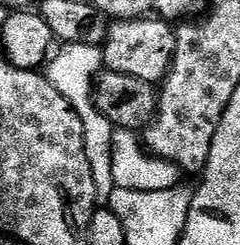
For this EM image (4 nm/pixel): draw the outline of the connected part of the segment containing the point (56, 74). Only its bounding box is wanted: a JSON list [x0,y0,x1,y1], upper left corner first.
[44,44,116,204]

